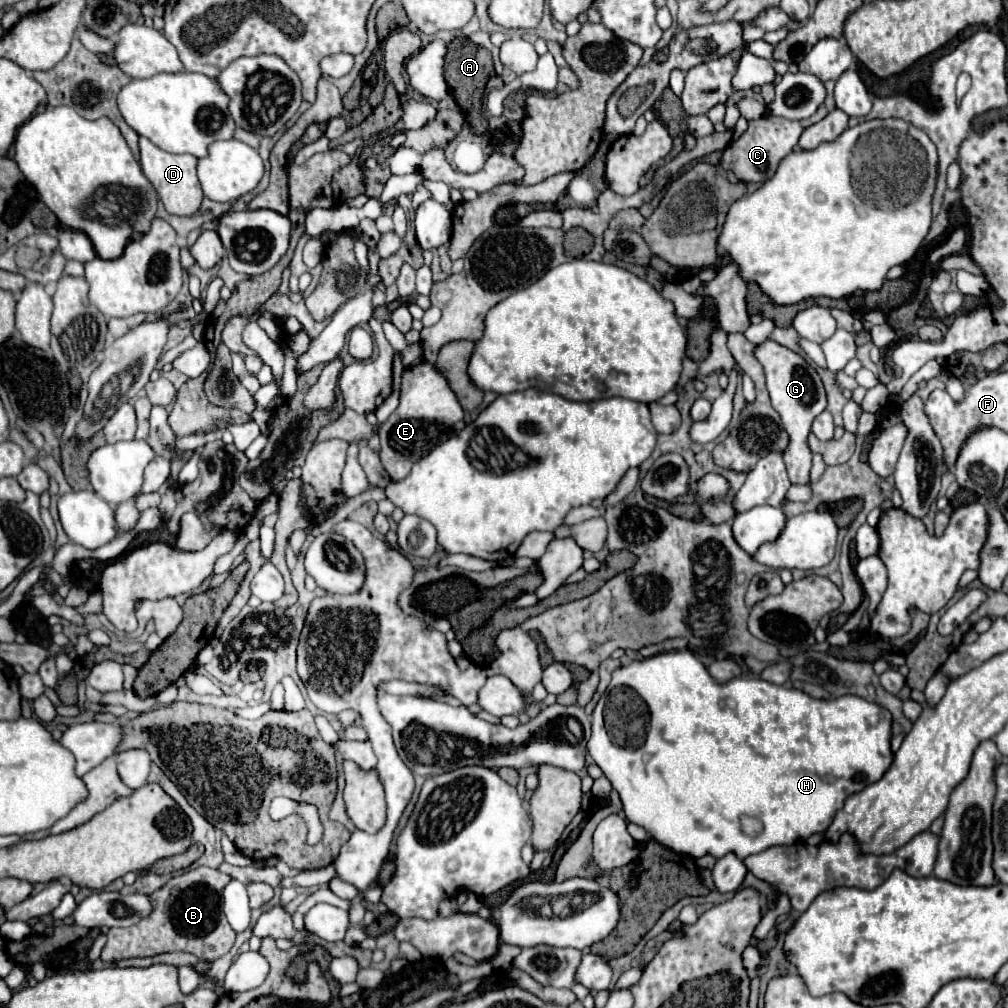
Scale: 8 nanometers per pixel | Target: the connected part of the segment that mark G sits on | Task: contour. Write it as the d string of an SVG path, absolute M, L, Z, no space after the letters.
M773 340L761 342L755 348L753 356L759 360L759 364L765 370L767 390L769 390L773 408L781 416L781 422L783 422L783 426L789 434L789 446L783 452L783 456L797 456L797 470L795 468L787 470L787 474L791 474L791 484L809 484L813 452L807 446L807 436L811 434L811 422L827 406L827 396L825 396L823 382L821 382L817 370L811 364L807 364L807 360L803 356L799 356L797 352L777 344Z

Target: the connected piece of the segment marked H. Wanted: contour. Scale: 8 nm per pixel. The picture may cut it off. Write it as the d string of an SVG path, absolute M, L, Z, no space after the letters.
M665 652L657 654L651 658L645 658L641 662L631 662L629 666L623 666L613 672L611 684L623 684L633 688L643 702L649 706L649 730L645 734L645 742L639 748L621 748L615 746L609 740L609 734L605 730L603 722L603 702L597 704L593 712L593 736L589 740L589 754L597 762L597 766L603 770L603 774L611 780L613 788L619 792L623 800L623 812L629 822L643 826L659 844L665 844L667 848L673 848L675 852L689 854L693 858L701 858L705 854L711 854L713 858L721 858L727 852L735 852L739 858L747 858L751 854L763 852L765 848L771 846L785 846L785 844L795 844L801 840L807 840L815 832L825 832L827 826L831 824L835 812L845 804L845 798L865 790L869 784L881 780L885 772L891 768L895 754L891 750L891 714L883 710L875 702L867 702L865 698L859 696L841 696L835 700L815 700L803 690L795 688L785 688L785 686L775 686L759 678L733 678L727 684L717 684L707 668L689 652Z

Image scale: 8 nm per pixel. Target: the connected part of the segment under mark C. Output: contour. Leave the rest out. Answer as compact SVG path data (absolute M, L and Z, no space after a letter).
M761 116L757 120L749 120L749 128L747 132L737 140L733 142L731 146L725 148L725 154L723 154L723 162L719 168L731 168L735 172L735 176L743 182L767 182L775 172L777 172L777 166L779 162L789 154L793 152L793 148L797 146L801 134L805 128L809 128L809 120L799 120L799 122L793 122L793 120L781 120L781 118L775 118L775 116Z

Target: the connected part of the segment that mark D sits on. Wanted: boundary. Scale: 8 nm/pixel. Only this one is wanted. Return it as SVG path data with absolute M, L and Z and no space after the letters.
M139 138L139 150L141 150L141 158L139 158L141 170L149 178L149 182L155 186L165 210L177 216L193 216L195 212L199 212L203 202L203 190L197 180L197 158L189 154L169 154L157 148L147 138Z

